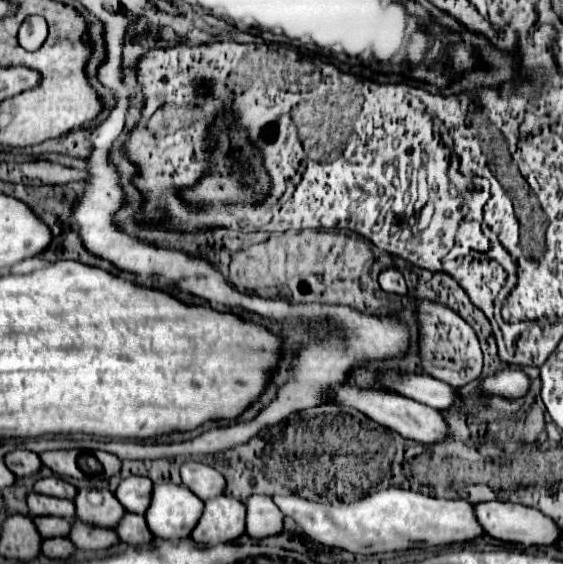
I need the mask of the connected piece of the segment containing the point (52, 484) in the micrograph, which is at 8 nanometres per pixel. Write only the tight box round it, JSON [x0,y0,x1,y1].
[34,478,76,500]

